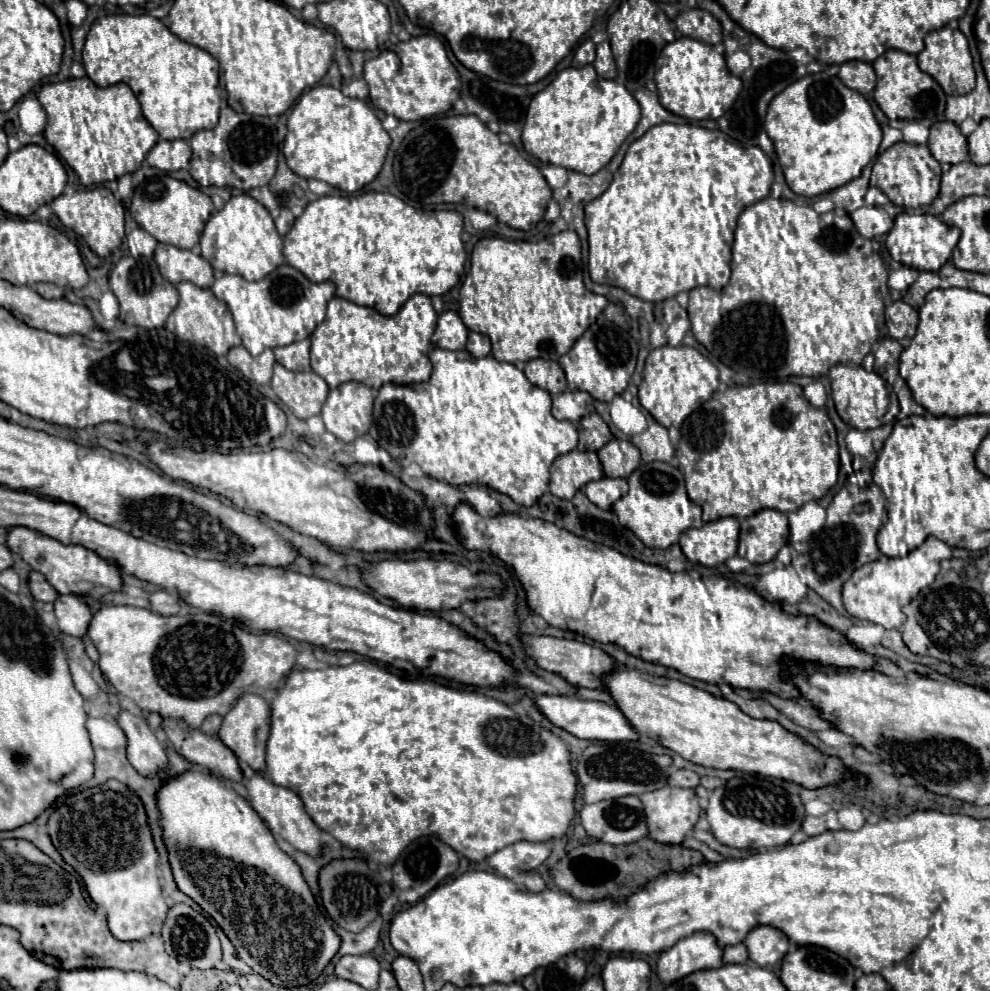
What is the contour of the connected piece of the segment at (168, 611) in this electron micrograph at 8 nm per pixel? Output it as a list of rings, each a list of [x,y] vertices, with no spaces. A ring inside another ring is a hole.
[[[158,590],[158,592],[150,594],[150,604],[152,604],[152,610],[160,616],[172,616],[172,614],[178,614],[178,610],[180,610],[178,596],[174,596],[166,590]]]

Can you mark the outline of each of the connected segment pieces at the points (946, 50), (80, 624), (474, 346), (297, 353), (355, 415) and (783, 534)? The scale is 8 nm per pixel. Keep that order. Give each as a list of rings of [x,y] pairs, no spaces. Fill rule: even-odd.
[[[944,26],[940,30],[928,32],[924,44],[924,50],[918,54],[920,70],[930,74],[946,94],[968,94],[974,88],[974,66],[966,36],[960,30]]]
[[[74,594],[60,596],[54,602],[54,612],[58,616],[58,626],[64,634],[74,636],[74,638],[86,636],[88,624],[92,620],[92,612],[82,598],[78,598]]]
[[[470,332],[468,334],[468,342],[466,342],[466,350],[474,356],[474,358],[484,358],[490,354],[490,340],[484,334],[478,332]]]
[[[310,340],[292,342],[288,346],[276,348],[276,362],[292,372],[310,372]]]
[[[346,382],[330,390],[322,406],[322,420],[338,440],[354,442],[373,423],[373,403],[374,394],[366,384]]]
[[[760,510],[750,518],[740,518],[738,556],[752,564],[770,562],[788,544],[788,516],[778,510]]]

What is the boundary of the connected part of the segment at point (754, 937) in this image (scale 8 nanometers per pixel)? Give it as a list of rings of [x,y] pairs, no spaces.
[[[758,926],[744,940],[750,960],[758,966],[774,966],[790,950],[790,940],[776,928]]]

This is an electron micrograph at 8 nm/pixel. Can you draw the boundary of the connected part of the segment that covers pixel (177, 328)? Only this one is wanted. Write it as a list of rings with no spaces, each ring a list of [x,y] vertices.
[[[182,282],[176,286],[176,290],[180,292],[180,304],[176,306],[176,310],[170,314],[170,318],[166,322],[166,328],[172,334],[176,334],[180,340],[200,344],[200,346],[212,350],[216,356],[224,356],[230,348],[240,346],[240,336],[236,334],[230,310],[224,302],[220,302],[212,294],[212,290],[198,288],[192,282]]]

